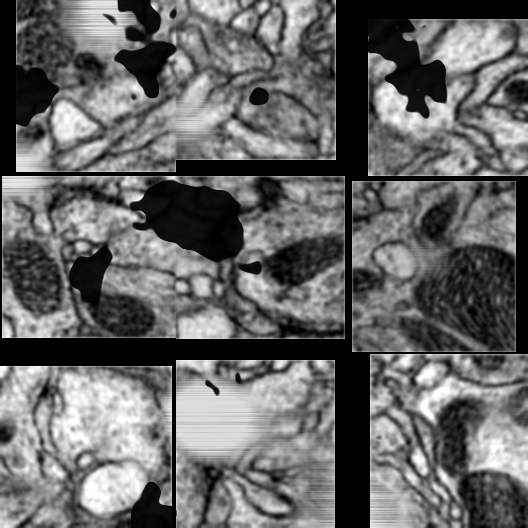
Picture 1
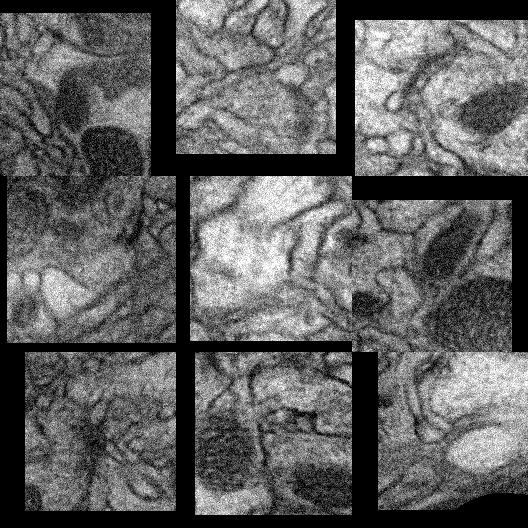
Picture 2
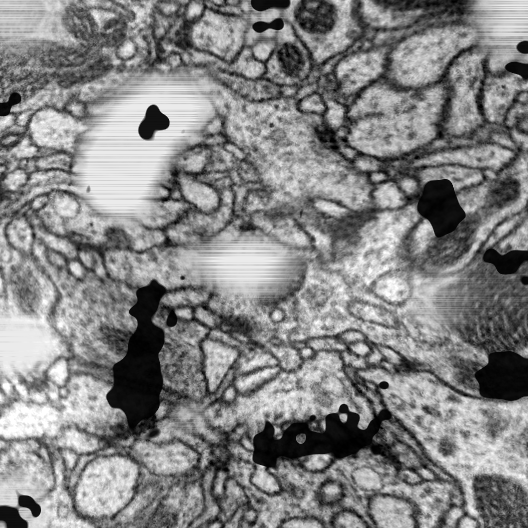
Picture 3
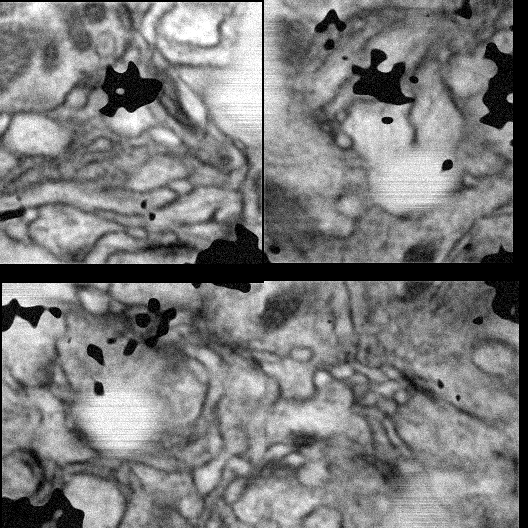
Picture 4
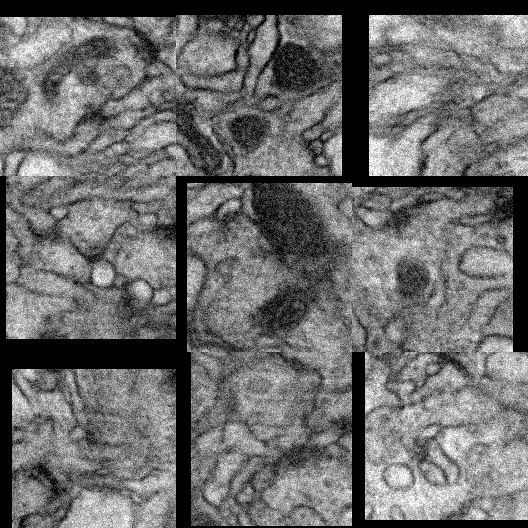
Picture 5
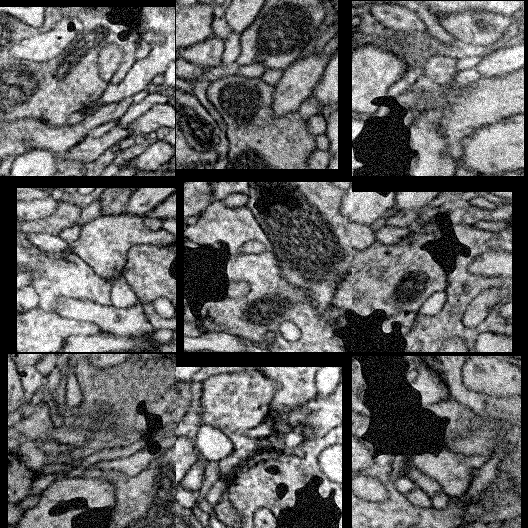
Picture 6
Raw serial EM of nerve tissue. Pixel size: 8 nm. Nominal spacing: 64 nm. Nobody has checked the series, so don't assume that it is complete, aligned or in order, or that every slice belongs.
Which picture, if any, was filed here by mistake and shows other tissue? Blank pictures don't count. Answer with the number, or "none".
none

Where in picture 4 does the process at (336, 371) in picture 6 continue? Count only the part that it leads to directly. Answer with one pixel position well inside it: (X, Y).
(323, 378)

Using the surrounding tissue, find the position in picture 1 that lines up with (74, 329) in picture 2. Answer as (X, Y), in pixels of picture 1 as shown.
(73, 161)

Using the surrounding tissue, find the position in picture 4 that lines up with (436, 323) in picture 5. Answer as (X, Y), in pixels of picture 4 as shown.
(430, 327)

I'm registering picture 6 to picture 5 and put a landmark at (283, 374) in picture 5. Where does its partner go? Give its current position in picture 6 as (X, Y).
(250, 378)

